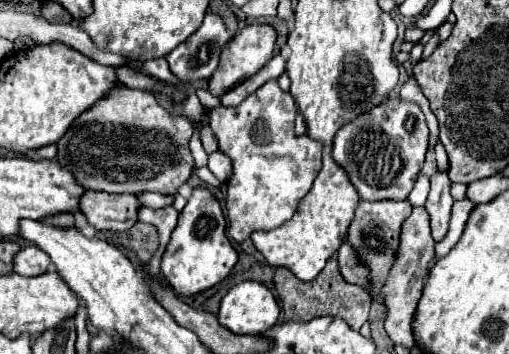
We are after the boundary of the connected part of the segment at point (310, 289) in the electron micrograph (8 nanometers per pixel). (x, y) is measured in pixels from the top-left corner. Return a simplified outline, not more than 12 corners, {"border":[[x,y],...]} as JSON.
{"border":[[336,259],[306,283],[280,267],[274,287],[288,321],[332,315],[350,329],[370,295],[342,279]]}

